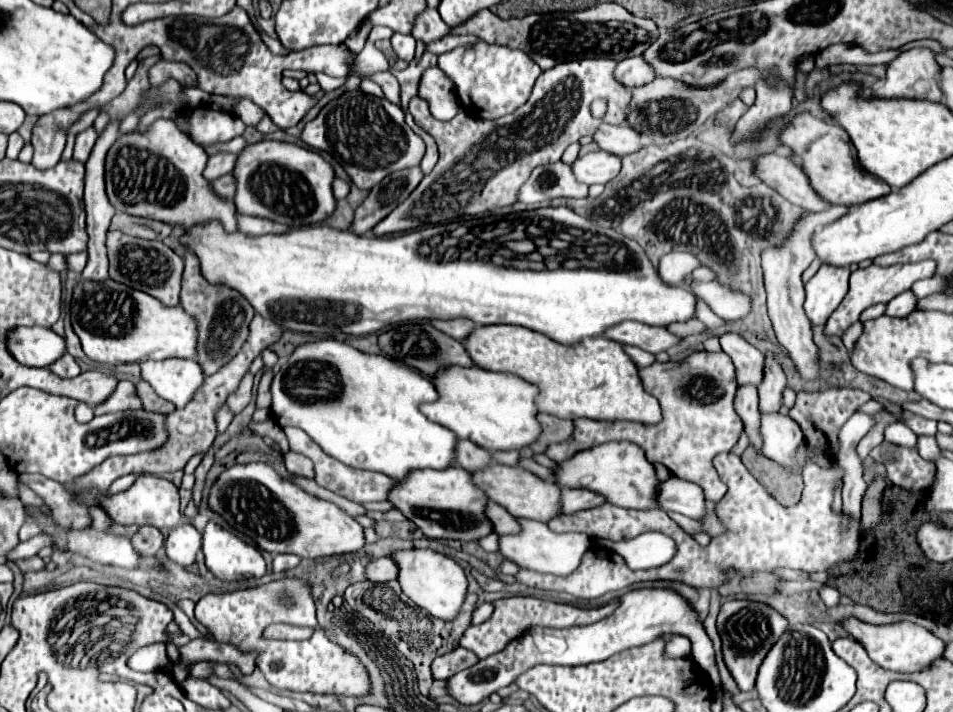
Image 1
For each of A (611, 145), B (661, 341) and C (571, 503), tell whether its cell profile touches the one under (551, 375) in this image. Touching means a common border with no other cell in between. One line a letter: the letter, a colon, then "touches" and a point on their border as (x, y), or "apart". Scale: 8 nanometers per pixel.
A: apart
B: touches (613, 339)
C: apart

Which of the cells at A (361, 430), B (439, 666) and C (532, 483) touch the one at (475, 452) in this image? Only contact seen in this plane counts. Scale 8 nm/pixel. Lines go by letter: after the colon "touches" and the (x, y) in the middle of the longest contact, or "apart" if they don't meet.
A: touches (455, 451)
B: apart
C: touches (482, 469)

